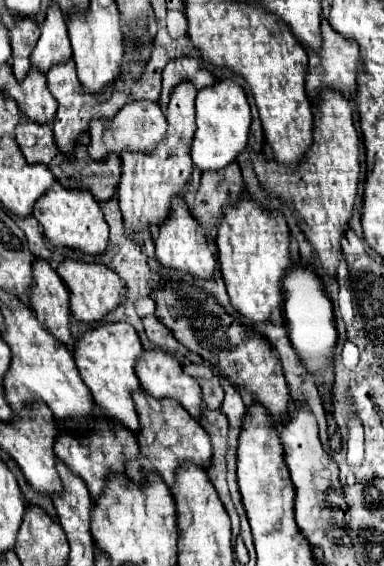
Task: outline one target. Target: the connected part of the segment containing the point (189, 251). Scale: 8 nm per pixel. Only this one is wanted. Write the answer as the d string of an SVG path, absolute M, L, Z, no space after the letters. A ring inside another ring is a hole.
M174 196L172 200L174 204L170 206L170 216L168 220L162 224L162 228L158 230L158 236L154 240L156 244L156 258L162 266L170 266L170 268L180 268L186 270L194 276L200 278L210 278L214 274L214 266L216 260L206 244L206 232L200 228L200 224L194 222L190 208L186 204L186 200L182 196Z

